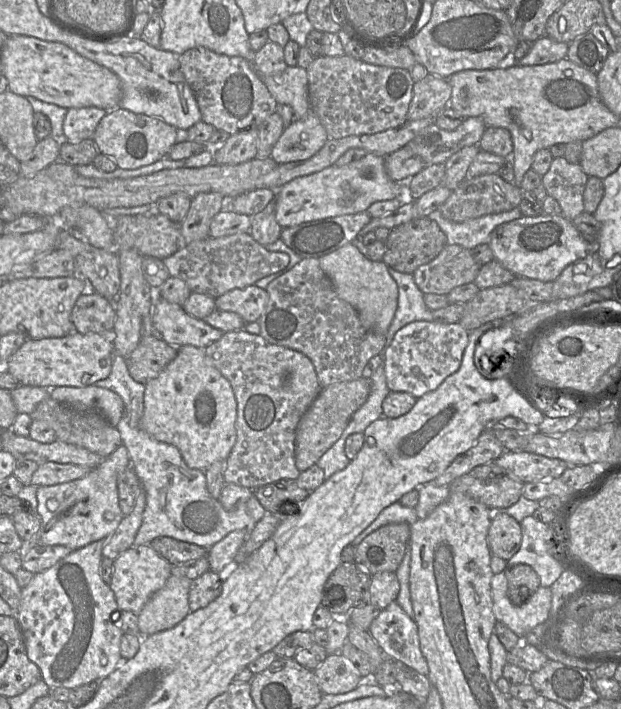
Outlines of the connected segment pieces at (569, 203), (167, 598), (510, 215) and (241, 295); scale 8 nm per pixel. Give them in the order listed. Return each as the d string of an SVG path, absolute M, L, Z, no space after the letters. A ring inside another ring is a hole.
M562 156L553 158L541 184L559 203L562 215L572 221L584 211L583 194L588 177L580 164L569 163Z
M171 574L164 587L155 592L138 613L141 636L171 629L190 613L191 581L187 577Z
M514 208L509 211L488 214L463 222L453 222L443 217L439 210L435 210L427 217L435 221L447 237L447 244L457 244L472 250L478 245L488 244L492 231L500 224L522 217L520 210Z
M255 284L232 289L215 299L217 310L234 312L241 316L245 324L258 321L267 303L267 291Z

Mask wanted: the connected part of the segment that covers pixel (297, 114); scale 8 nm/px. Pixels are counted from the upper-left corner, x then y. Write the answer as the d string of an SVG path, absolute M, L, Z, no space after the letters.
M289 67L274 76L260 76L271 96L279 104L292 108L294 120L301 120L310 111L308 75L304 68Z

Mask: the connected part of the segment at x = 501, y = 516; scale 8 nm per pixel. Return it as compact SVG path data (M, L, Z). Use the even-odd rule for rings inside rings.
M504 512L492 513L488 531L488 545L492 555L508 561L519 551L521 543L521 524Z

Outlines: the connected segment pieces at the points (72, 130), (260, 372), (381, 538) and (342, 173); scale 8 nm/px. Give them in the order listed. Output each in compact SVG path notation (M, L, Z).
M97 107L70 108L63 122L63 133L70 143L92 139L97 125L108 111Z
M245 329L225 332L219 340L205 348L205 354L230 382L237 402L236 441L226 459L225 484L255 489L279 480L296 480L301 473L295 464L296 428L322 389L311 360L299 351L271 344L260 334L254 335Z
M391 523L367 535L355 550L354 562L370 575L396 572L410 540L408 523Z
M367 153L348 165L332 165L284 184L276 191L275 218L282 228L293 227L319 219L364 212L374 202L392 200L399 194L399 183L386 173L385 157Z

